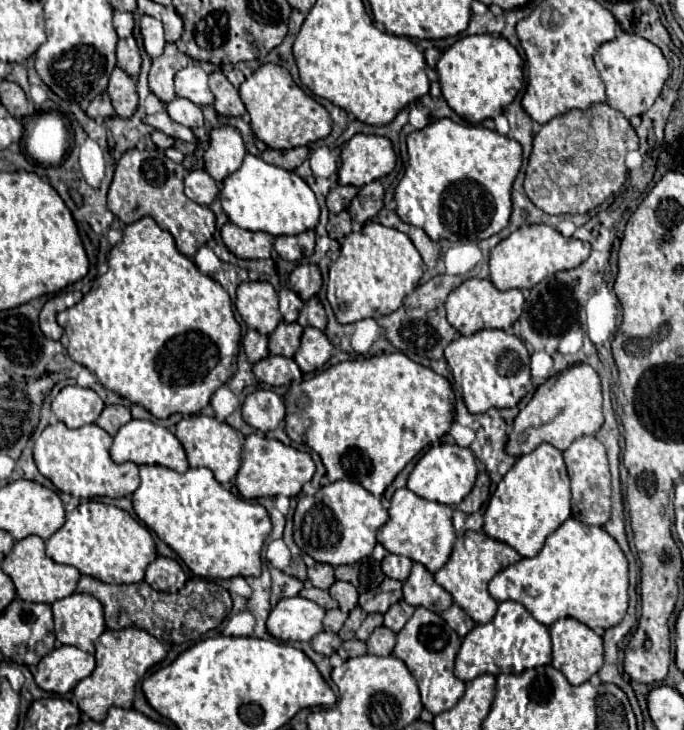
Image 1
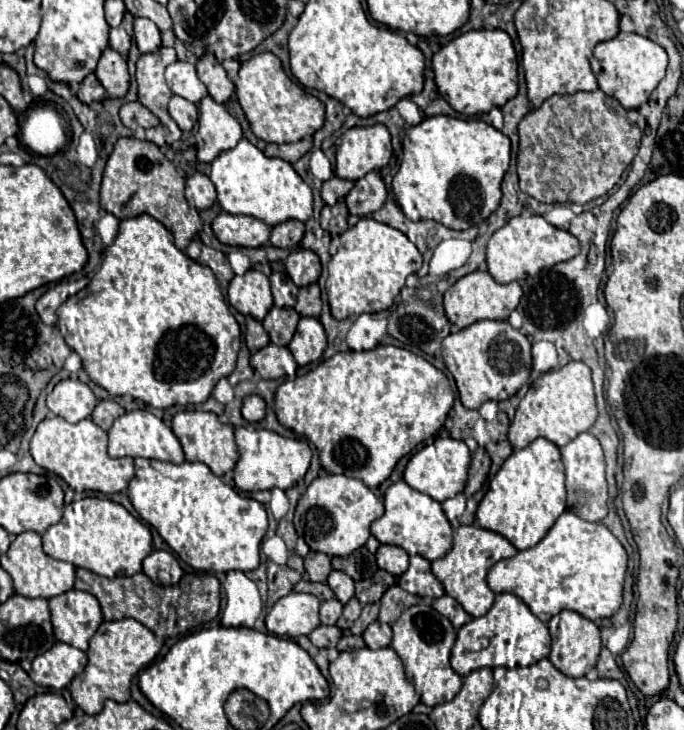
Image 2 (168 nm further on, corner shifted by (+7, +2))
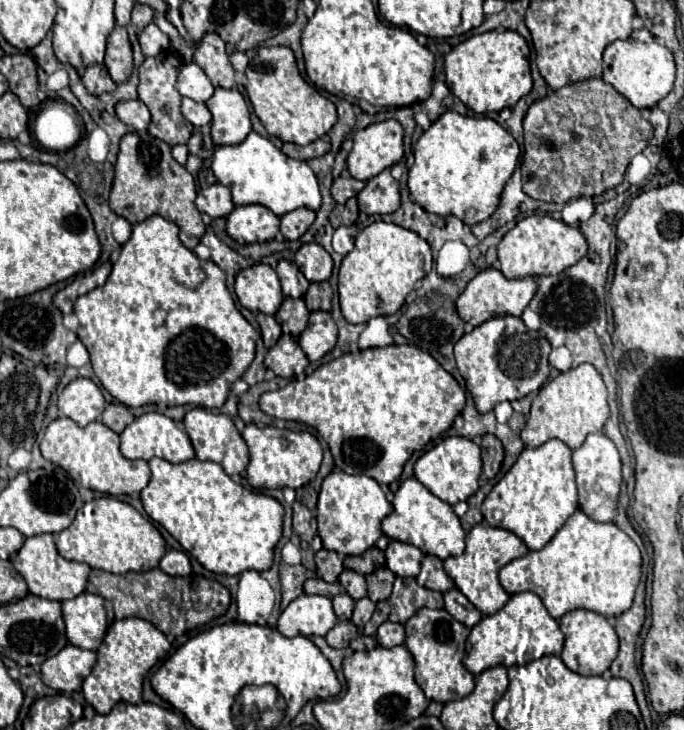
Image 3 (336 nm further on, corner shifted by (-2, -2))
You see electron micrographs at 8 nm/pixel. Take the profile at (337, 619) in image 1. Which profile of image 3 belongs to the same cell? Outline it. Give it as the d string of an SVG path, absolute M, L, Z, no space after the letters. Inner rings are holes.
M339 594L333 598L333 610L339 620L349 620L353 614L353 606L355 606L355 600L349 594Z

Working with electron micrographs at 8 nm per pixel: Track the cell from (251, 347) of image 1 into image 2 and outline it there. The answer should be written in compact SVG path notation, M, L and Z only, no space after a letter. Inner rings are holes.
M252 316L246 318L246 344L250 348L250 352L258 352L260 348L264 348L266 344L270 342L268 334L264 332L262 328L262 322L260 320L254 320Z

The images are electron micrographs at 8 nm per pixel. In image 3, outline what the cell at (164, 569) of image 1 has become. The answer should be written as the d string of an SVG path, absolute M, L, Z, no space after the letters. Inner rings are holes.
M169 550L161 562L159 568L169 574L169 576L189 576L191 574L191 564L189 564L189 556L185 552L179 550Z

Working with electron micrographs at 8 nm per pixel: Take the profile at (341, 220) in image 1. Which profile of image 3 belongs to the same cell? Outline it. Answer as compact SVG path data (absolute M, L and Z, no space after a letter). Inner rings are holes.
M353 197L347 201L347 204L336 205L329 216L333 228L339 228L339 226L351 226L355 224L359 217L359 208L357 198Z

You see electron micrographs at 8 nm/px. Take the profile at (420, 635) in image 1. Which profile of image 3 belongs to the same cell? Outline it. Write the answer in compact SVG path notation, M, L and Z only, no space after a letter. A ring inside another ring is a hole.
M421 608L421 612L417 612L413 618L407 620L405 632L407 632L405 646L413 654L415 663L415 682L421 687L427 700L447 704L451 700L465 698L473 690L475 686L473 674L467 672L463 666L469 630L453 616L449 616L447 610Z

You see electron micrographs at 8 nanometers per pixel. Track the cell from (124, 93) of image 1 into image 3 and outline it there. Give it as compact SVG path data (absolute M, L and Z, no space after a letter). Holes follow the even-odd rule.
M115 26L107 40L107 54L105 54L105 66L109 70L109 76L115 84L127 82L133 72L133 54L131 44L127 40L127 30L121 26Z

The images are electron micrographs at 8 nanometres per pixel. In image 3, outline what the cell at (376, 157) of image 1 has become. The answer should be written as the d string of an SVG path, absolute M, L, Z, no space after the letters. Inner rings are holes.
M385 120L357 130L347 168L357 180L371 180L403 158L403 128L397 120Z

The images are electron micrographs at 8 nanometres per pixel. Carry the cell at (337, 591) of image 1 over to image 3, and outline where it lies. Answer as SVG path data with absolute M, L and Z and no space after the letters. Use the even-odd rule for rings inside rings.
M343 570L339 576L339 582L345 586L347 594L353 600L361 600L367 596L367 586L365 586L365 576L353 572L353 570Z

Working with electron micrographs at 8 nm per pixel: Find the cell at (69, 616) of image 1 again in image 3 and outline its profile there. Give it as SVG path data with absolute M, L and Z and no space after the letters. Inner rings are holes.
M83 592L77 598L63 600L61 604L67 640L83 650L97 650L109 628L105 598Z

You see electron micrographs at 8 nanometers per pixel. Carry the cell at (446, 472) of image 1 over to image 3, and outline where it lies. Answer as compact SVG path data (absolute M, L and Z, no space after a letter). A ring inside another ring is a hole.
M461 436L443 438L415 462L415 478L433 496L441 498L451 506L461 500L467 500L471 494L477 492L479 476L481 476L481 450L473 440Z

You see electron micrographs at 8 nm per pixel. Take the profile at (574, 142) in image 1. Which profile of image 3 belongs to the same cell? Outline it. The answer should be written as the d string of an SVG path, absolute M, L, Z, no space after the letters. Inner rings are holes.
M591 78L549 92L545 98L537 100L525 116L525 156L521 164L523 192L535 200L555 204L565 204L573 198L601 196L605 190L617 188L623 182L631 158L647 148L651 136L653 126L641 118L641 110L603 80ZM585 118L601 118L601 124L589 126Z

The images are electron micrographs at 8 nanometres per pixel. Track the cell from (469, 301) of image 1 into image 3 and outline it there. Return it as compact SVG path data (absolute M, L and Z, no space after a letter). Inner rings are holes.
M487 268L483 272L479 272L463 290L463 294L457 298L457 312L461 316L463 322L471 324L471 326L479 326L489 318L495 316L521 316L521 312L527 308L527 304L531 302L531 298L535 296L537 284L531 276L521 278L521 280L509 280L505 278L499 270L495 268Z

